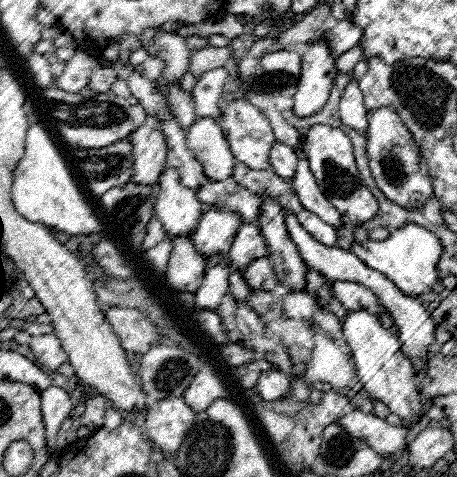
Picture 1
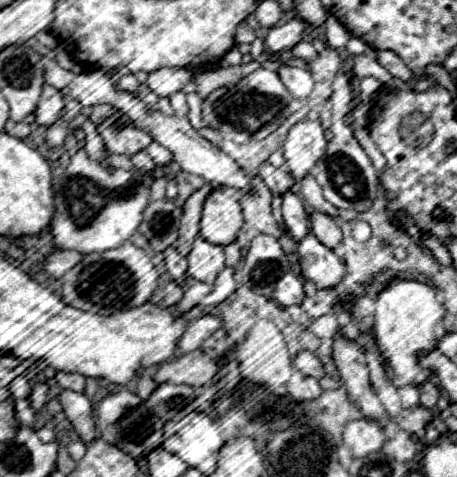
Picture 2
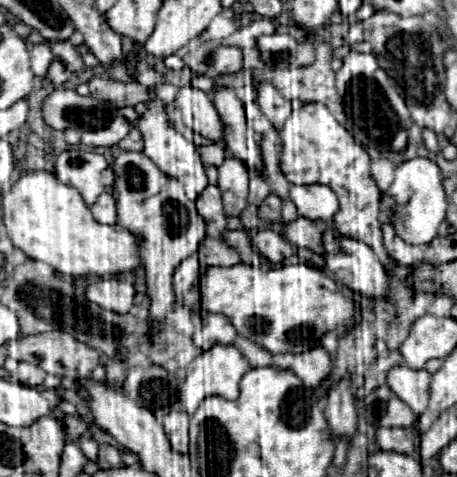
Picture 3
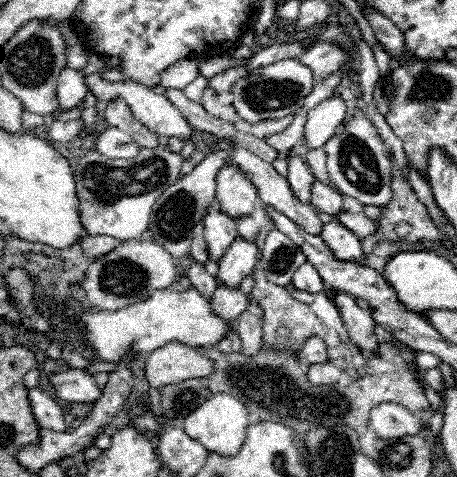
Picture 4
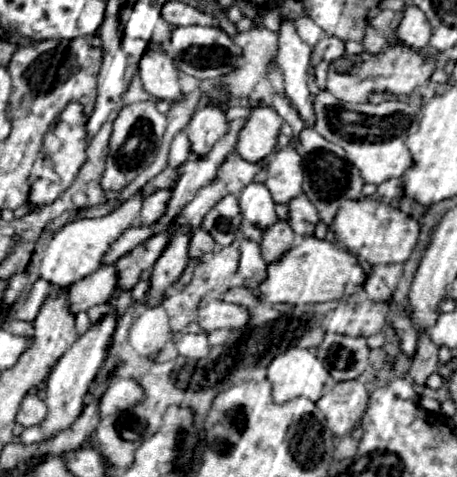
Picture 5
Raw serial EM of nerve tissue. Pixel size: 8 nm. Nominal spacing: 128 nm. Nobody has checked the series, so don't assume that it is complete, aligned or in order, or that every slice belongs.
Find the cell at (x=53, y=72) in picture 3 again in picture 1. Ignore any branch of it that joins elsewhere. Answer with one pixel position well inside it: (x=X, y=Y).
(x=76, y=78)

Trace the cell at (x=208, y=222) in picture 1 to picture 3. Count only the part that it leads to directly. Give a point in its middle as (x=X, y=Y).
(x=234, y=177)

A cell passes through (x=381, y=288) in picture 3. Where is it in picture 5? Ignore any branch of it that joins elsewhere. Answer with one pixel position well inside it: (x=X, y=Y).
(x=69, y=377)

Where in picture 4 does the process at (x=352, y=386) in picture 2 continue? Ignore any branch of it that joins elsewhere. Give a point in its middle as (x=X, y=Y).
(x=359, y=323)

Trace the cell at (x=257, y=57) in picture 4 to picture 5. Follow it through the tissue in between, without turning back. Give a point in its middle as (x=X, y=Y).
(x=177, y=14)

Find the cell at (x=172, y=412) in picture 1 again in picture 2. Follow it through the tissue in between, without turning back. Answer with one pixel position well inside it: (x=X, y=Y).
(x=165, y=467)

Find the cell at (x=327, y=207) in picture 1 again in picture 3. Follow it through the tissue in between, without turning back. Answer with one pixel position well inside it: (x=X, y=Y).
(x=270, y=99)

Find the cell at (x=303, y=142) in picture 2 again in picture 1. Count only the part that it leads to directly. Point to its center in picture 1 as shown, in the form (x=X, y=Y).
(x=318, y=66)

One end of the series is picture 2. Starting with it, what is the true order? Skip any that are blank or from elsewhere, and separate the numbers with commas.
2, 4, 5, 1, 3

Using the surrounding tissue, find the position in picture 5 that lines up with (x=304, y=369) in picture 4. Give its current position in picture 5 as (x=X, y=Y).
(x=211, y=336)

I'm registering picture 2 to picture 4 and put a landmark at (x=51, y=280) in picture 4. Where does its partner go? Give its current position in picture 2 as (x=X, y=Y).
(x=34, y=286)

